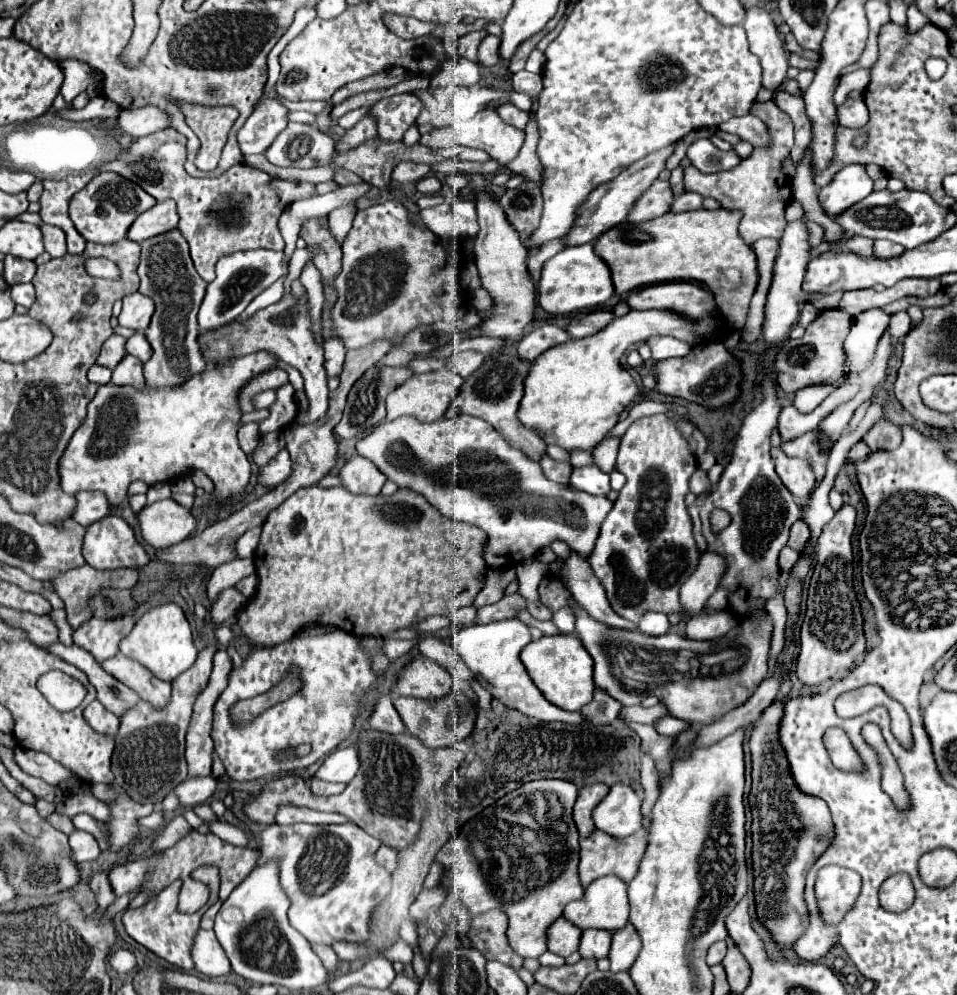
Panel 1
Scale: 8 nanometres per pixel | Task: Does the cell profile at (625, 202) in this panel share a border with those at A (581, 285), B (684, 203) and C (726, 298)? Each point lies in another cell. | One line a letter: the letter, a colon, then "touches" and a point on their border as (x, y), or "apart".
A: touches (579, 244)
B: apart
C: touches (608, 229)

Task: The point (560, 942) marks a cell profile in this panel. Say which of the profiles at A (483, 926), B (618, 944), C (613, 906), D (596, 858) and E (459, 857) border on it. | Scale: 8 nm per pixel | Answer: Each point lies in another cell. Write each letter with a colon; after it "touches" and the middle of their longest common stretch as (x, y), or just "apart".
A: apart
B: apart
C: touches (572, 922)
D: apart
E: touches (546, 930)

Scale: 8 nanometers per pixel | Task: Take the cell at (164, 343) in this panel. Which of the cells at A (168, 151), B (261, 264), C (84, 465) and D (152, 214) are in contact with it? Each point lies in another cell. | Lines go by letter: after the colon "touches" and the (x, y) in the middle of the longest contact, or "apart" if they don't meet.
A: touches (190, 255)
B: touches (199, 307)
C: touches (178, 386)
D: touches (158, 234)

